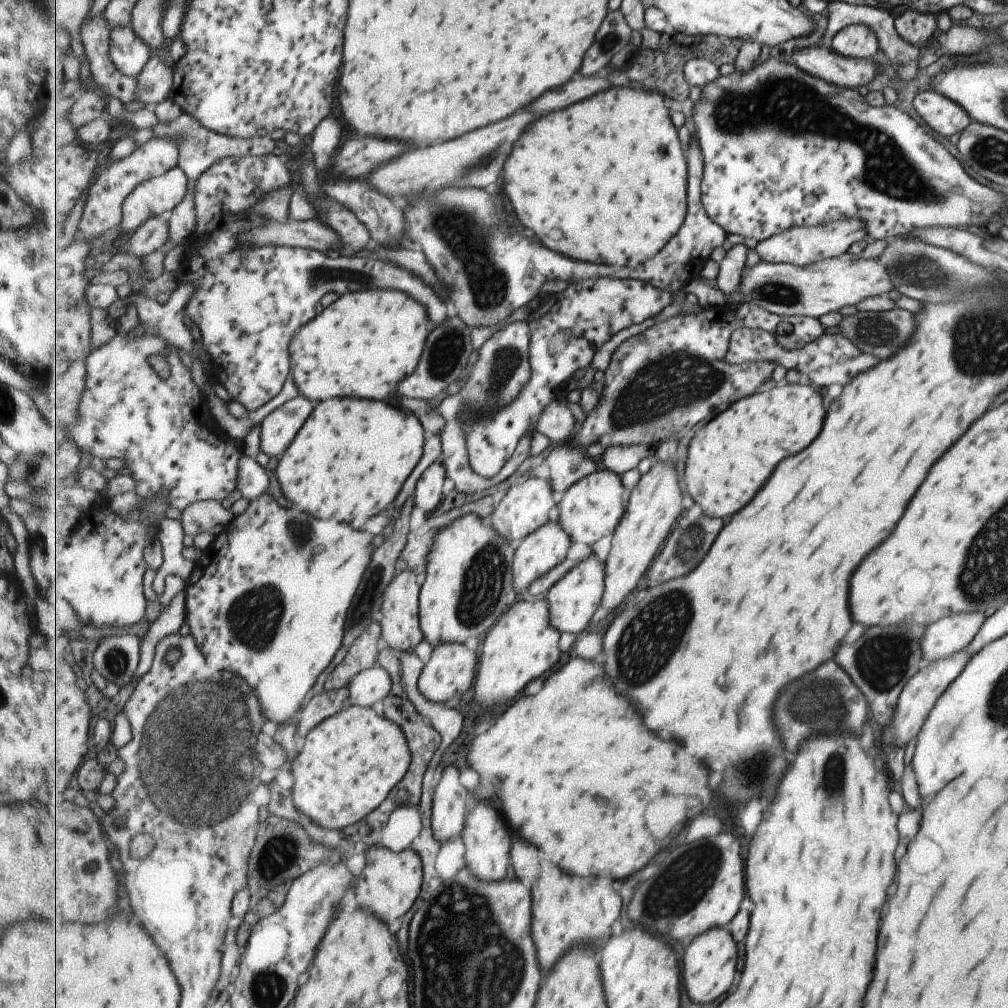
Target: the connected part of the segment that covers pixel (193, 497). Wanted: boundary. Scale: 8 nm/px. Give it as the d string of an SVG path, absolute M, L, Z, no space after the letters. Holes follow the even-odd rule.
M117 334L112 339L102 346L100 349L93 351L87 358L88 366L88 379L86 382L85 392L80 402L80 418L78 422L73 426L67 428L69 432L70 447L78 448L84 455L87 456L89 461L100 462L107 458L123 458L126 460L125 473L129 473L130 476L136 481L135 492L139 493L139 496L145 501L149 499L155 499L156 495L162 489L169 491L168 494L168 508L169 510L185 510L190 507L194 502L215 499L218 501L225 500L237 486L238 468L240 454L239 447L233 446L233 440L229 435L225 434L218 425L214 422L214 418L211 415L209 409L209 402L206 396L202 393L201 389L197 387L197 384L193 382L193 376L191 372L185 368L181 356L175 352L169 350L168 342L157 335L149 335L139 339L138 337L131 337L130 334ZM153 358L163 358L163 362L166 364L169 375L161 376L155 368L153 368Z

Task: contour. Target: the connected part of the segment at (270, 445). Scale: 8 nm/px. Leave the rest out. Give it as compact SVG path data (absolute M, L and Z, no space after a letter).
M303 393L271 411L261 424L262 450L269 456L281 458L293 444L315 408L315 402Z

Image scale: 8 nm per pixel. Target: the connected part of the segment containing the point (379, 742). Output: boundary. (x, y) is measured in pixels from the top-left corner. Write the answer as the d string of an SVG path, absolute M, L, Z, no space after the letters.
M347 705L341 712L321 722L319 726L316 726L316 728L313 729L311 733L308 733L308 736L300 742L299 750L300 755L295 760L292 760L292 772L295 780L292 788L294 805L303 812L306 817L313 819L314 822L318 822L318 825L323 826L324 829L344 829L345 827L350 827L362 821L374 810L377 810L380 804L383 804L383 801L389 796L389 793L404 779L404 776L408 773L409 767L412 764L412 748L410 747L402 726L392 721L386 714L379 716L373 708L359 705Z

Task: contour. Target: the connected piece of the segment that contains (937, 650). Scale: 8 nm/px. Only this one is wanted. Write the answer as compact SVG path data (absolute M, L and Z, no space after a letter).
M965 611L948 614L931 623L920 644L924 660L930 663L965 649L985 619L981 611Z

